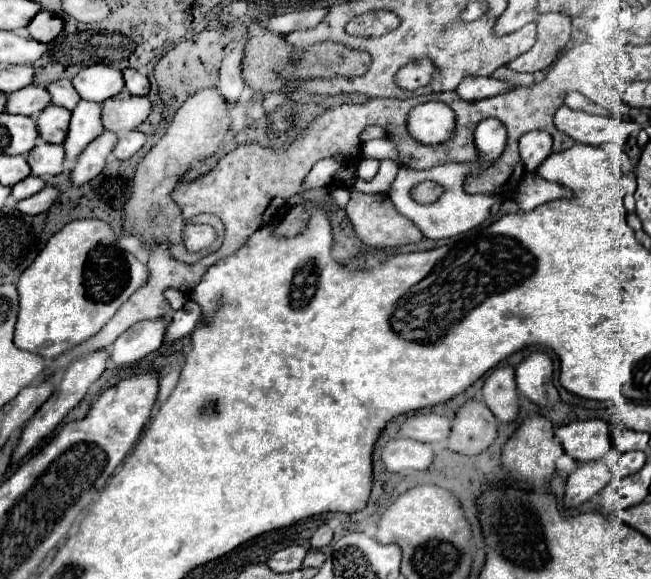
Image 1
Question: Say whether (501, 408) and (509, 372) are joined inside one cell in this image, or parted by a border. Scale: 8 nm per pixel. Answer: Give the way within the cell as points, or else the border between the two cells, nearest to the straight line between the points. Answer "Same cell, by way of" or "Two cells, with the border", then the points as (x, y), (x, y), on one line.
Same cell, by way of (491, 387)

